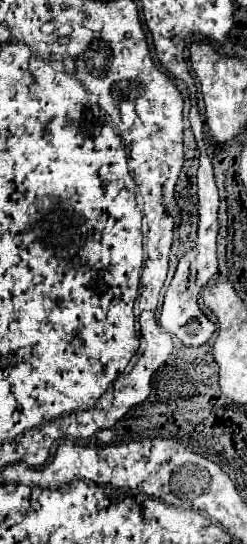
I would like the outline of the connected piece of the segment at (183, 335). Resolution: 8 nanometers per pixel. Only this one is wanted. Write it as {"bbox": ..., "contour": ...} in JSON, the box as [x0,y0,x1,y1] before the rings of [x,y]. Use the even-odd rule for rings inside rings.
{"bbox":[161,151,219,347],"contour":[[[207,151],[201,153],[199,157],[199,169],[197,169],[197,213],[199,213],[199,227],[197,227],[197,245],[189,249],[177,263],[177,271],[173,275],[173,281],[165,293],[163,309],[161,309],[161,325],[179,337],[179,341],[187,347],[197,347],[203,345],[213,333],[215,333],[215,323],[201,311],[197,297],[201,289],[209,283],[209,279],[217,273],[217,211],[219,211],[219,193],[213,177],[213,165],[207,155]]]}

